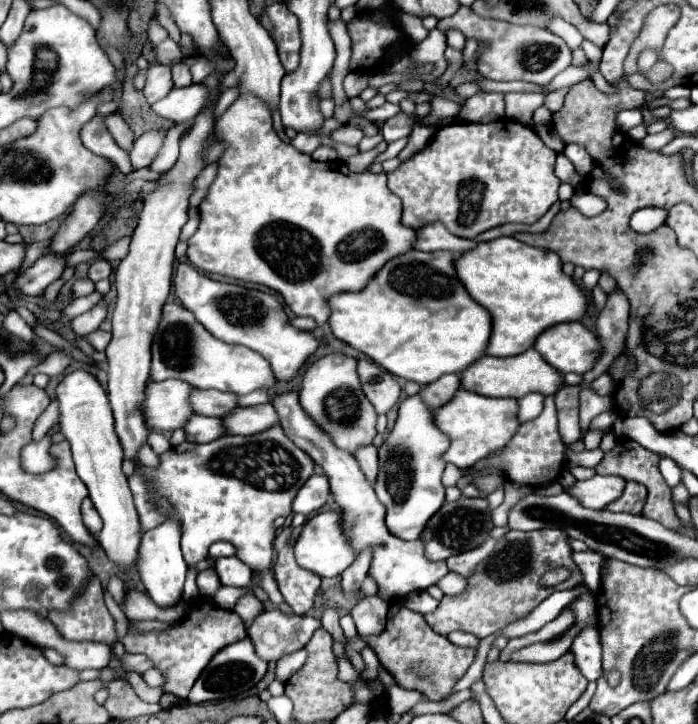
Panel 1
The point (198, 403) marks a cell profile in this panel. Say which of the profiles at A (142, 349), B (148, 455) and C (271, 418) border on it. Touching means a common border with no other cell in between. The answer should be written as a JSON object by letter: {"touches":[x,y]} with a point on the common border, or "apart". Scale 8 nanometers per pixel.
{"A":"apart","B":"apart","C":{"touches":[227,412]}}

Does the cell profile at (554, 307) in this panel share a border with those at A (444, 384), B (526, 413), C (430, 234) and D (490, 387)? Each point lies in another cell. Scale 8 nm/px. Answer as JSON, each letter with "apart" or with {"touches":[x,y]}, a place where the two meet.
{"A":"apart","B":"apart","C":{"touches":[467,250]},"D":{"touches":[510,355]}}

